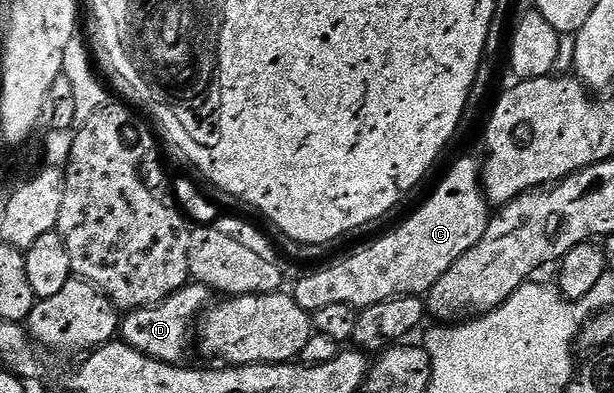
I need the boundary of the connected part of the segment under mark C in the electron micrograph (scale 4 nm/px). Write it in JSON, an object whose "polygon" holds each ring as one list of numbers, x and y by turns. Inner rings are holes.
{"polygon":[[464,157,409,221,402,222,393,233,338,258,333,265,316,267,321,269,306,274,296,289,291,290,292,297,310,315,322,307,330,307,330,303,346,303,359,311,391,297,426,295,450,271,452,264,486,235,489,220,490,206,482,188,481,162]]}

